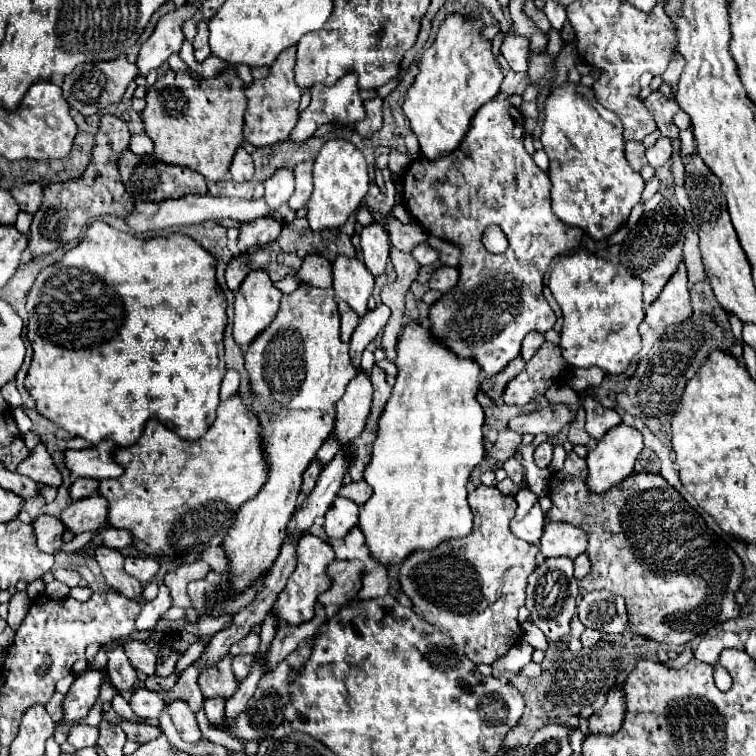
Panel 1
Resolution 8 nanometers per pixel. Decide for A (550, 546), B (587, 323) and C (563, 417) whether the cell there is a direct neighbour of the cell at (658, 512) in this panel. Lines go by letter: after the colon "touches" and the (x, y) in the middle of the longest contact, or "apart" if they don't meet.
A: touches (574, 526)
B: apart
C: apart

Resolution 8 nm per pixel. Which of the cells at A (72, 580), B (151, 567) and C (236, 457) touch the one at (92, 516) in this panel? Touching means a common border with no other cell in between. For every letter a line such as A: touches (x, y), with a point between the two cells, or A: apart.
A: apart
B: apart
C: touches (107, 505)

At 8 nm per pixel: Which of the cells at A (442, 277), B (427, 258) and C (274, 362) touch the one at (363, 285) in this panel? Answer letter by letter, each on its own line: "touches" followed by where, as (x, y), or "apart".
A: apart
B: apart
C: touches (335, 293)

